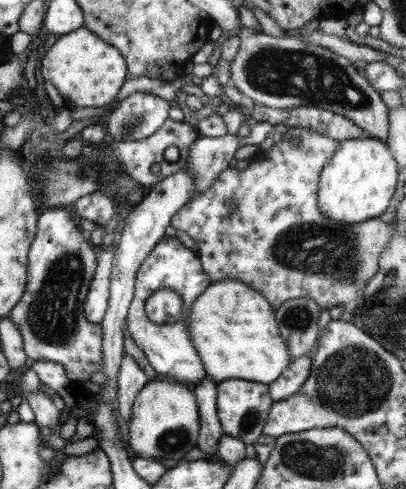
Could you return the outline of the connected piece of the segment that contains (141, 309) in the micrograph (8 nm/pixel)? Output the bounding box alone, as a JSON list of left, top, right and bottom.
[125,235,210,386]

